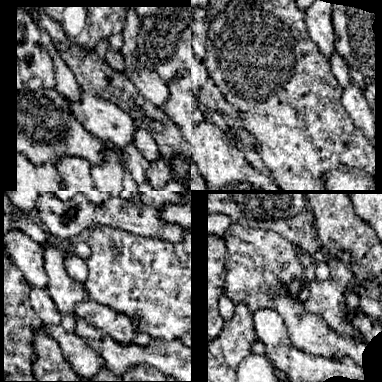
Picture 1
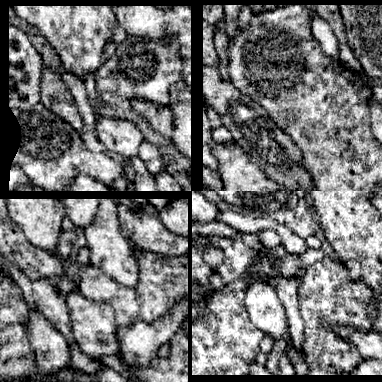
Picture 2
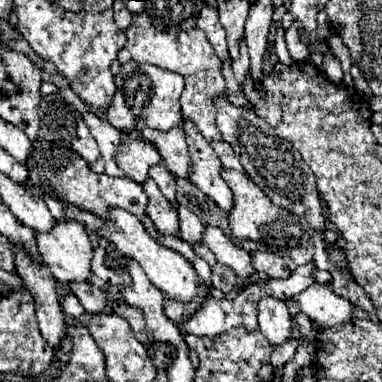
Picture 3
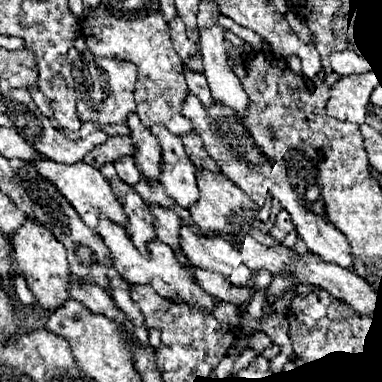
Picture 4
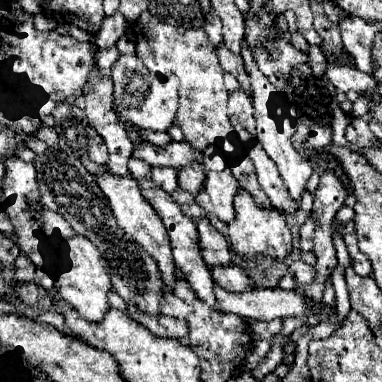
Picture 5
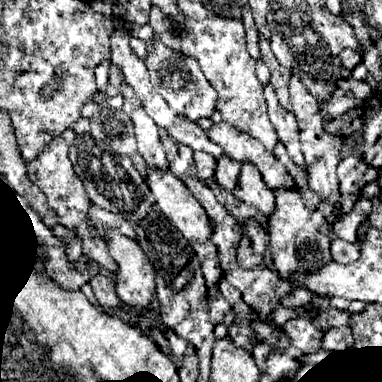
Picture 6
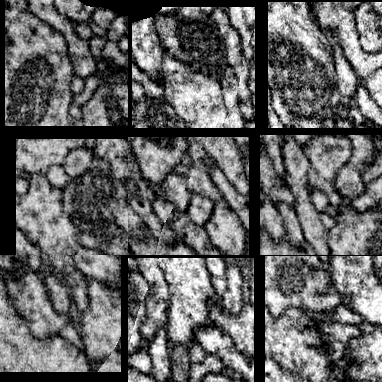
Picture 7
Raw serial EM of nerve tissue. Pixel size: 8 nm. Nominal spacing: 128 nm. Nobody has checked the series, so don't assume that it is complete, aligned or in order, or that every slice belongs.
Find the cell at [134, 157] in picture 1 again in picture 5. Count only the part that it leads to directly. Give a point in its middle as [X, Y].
[188, 254]

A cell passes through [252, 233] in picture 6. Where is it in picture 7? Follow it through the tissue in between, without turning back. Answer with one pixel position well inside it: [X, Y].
[233, 299]

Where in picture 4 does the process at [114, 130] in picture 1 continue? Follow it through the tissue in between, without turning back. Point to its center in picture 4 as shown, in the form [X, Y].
[118, 147]

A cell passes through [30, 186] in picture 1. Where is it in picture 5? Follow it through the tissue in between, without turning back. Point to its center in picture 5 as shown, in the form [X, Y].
[83, 279]

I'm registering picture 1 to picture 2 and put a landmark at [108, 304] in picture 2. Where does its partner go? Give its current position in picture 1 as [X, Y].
[102, 287]

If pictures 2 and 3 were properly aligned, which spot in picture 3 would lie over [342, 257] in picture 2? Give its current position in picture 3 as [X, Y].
[355, 282]

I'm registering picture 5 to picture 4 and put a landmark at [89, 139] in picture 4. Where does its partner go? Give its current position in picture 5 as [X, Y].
[122, 136]

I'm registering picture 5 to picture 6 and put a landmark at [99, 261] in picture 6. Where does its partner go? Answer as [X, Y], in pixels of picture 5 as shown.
[66, 282]

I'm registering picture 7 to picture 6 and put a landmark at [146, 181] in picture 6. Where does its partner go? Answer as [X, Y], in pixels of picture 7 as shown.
[127, 223]

